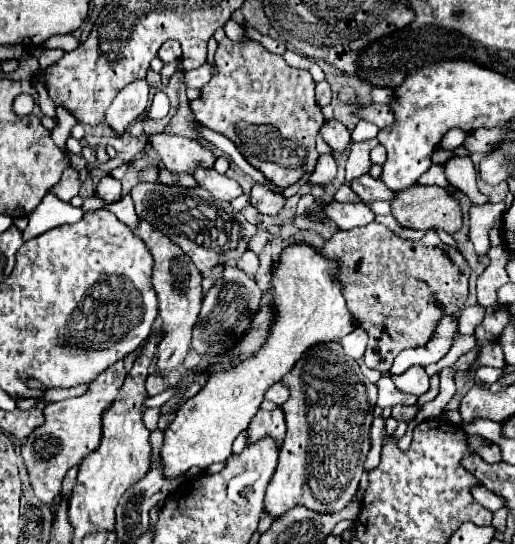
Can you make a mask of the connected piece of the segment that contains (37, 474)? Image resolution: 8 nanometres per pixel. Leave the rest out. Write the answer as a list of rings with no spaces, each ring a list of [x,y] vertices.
[[[122,362],[112,364],[110,368],[106,368],[106,372],[102,372],[102,376],[88,384],[86,394],[78,398],[50,402],[44,408],[46,422],[26,438],[20,450],[34,496],[38,496],[44,506],[56,504],[56,498],[60,496],[62,478],[66,476],[66,472],[72,466],[80,464],[88,454],[98,450],[102,442],[102,414],[114,402],[124,378],[126,372],[122,368]]]

